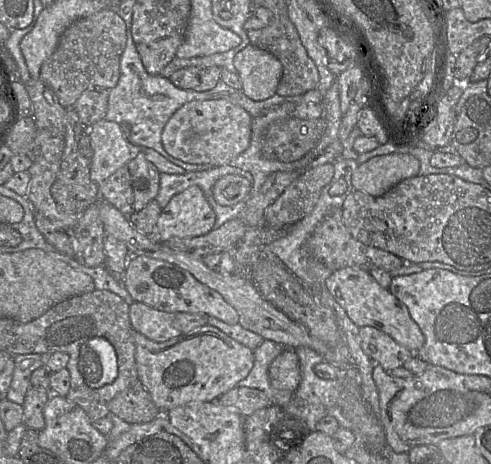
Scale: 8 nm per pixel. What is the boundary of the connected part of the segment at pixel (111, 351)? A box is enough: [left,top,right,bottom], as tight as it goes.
[78,337,118,388]

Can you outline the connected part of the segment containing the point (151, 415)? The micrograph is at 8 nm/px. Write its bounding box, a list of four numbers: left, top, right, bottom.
[109,381,165,424]

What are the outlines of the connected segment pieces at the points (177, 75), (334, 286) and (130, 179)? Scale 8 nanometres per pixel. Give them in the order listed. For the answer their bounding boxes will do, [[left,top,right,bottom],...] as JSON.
[[170,66,221,92],[325,267,425,353],[98,149,160,216]]

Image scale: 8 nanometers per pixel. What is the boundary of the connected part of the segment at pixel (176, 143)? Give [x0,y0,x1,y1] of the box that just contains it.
[162,99,251,165]

